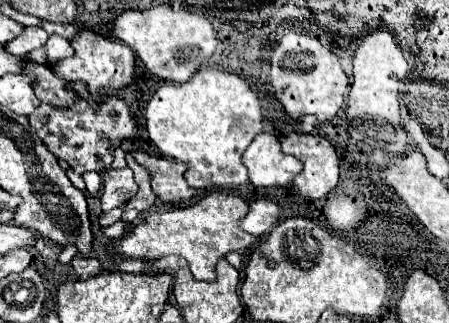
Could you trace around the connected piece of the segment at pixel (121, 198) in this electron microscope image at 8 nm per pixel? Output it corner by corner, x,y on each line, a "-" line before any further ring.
129,167
125,169
109,169
103,173
103,191
101,191
101,207
103,211
111,211
115,207
125,205
135,193
137,183
133,179
133,171

